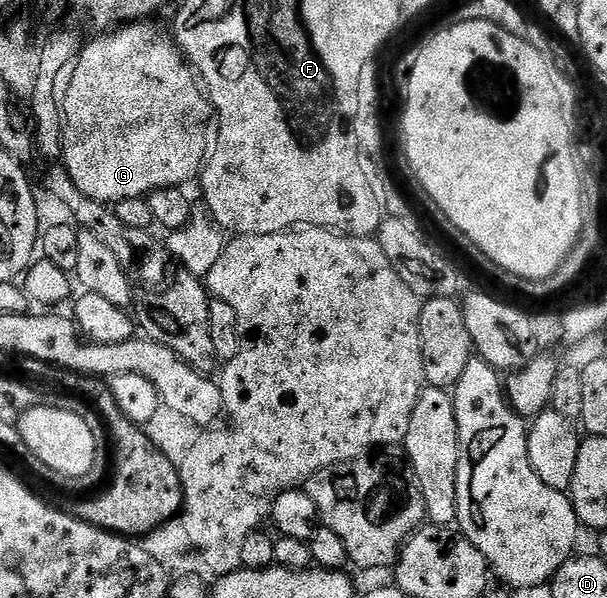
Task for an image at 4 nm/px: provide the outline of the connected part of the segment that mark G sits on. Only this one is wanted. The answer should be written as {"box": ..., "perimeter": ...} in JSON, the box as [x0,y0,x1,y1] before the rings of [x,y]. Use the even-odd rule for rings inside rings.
{"box":[60,22,212,206],"perimeter":[[[131,22],[109,34],[102,34],[99,40],[94,40],[85,45],[82,55],[78,57],[69,73],[70,85],[65,85],[64,95],[60,100],[62,109],[62,155],[61,163],[71,176],[77,189],[81,190],[88,198],[94,199],[100,204],[113,206],[121,200],[141,200],[149,197],[152,192],[164,192],[178,190],[189,180],[197,181],[208,159],[208,140],[206,144],[206,123],[212,120],[212,105],[200,83],[199,77],[193,68],[186,63],[186,58],[178,45],[174,43],[174,37],[169,31],[161,32],[153,28],[150,22]]]}

